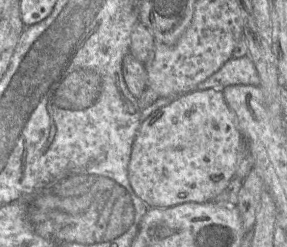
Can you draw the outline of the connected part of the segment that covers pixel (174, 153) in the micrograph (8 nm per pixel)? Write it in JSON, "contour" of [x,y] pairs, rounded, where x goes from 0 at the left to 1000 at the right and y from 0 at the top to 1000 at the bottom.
{"contour":[[[676,360],[631,381],[491,490],[446,664],[449,741],[470,785],[519,842],[585,842],[648,818],[742,814],[819,717],[840,559],[819,470],[791,429],[774,368]]]}

